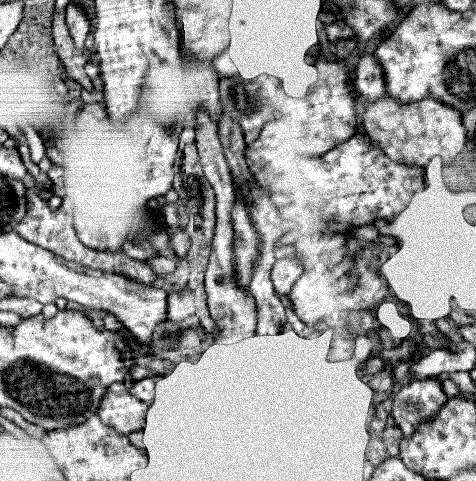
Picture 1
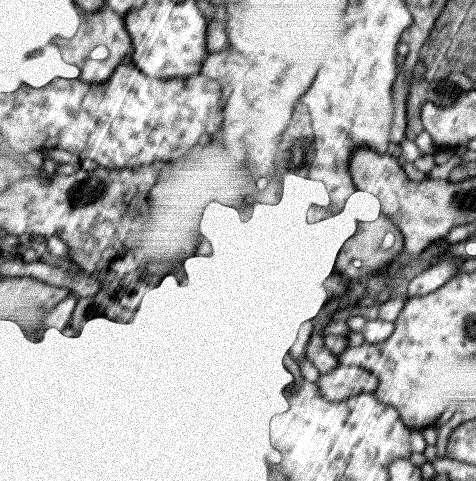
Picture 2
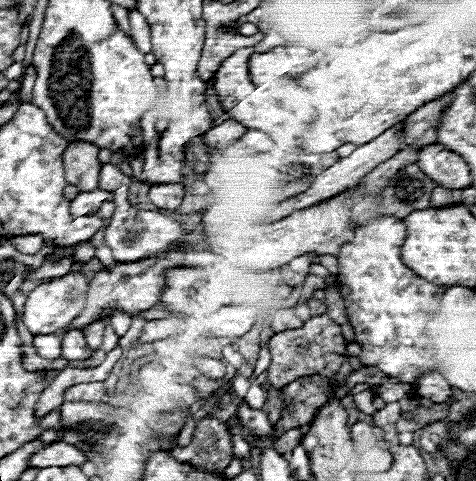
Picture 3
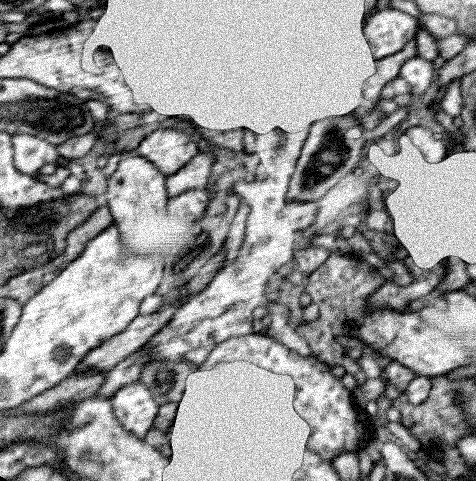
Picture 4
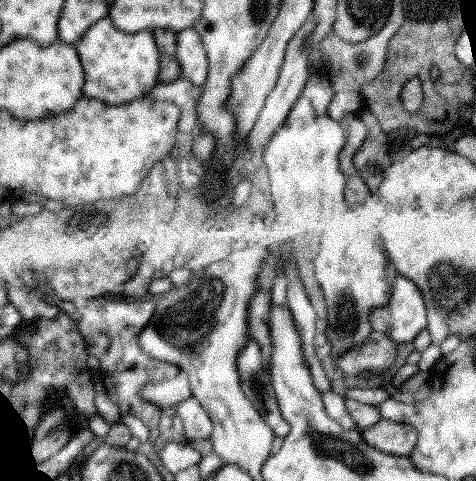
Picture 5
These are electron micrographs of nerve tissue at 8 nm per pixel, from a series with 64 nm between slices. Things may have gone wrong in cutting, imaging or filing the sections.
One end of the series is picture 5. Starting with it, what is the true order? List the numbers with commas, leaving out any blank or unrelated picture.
5, 2, 4, 3, 1

